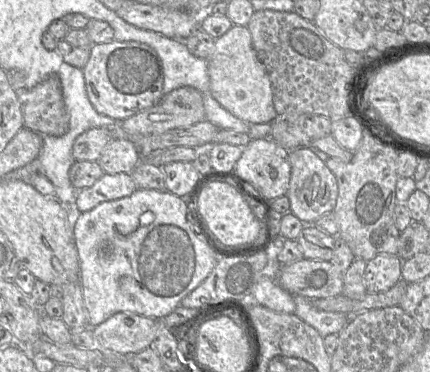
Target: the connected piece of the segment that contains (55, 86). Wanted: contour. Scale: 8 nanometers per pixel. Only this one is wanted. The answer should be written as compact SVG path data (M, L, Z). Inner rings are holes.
M57 74L31 89L17 93L24 128L41 136L63 136L69 130L69 115L66 111L61 80Z

